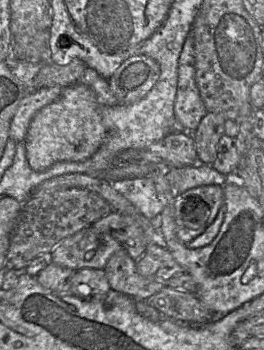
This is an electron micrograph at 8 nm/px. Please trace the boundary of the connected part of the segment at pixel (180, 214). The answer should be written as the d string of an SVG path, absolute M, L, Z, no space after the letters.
M223 185L192 188L174 198L176 236L184 245L202 234L224 206Z

